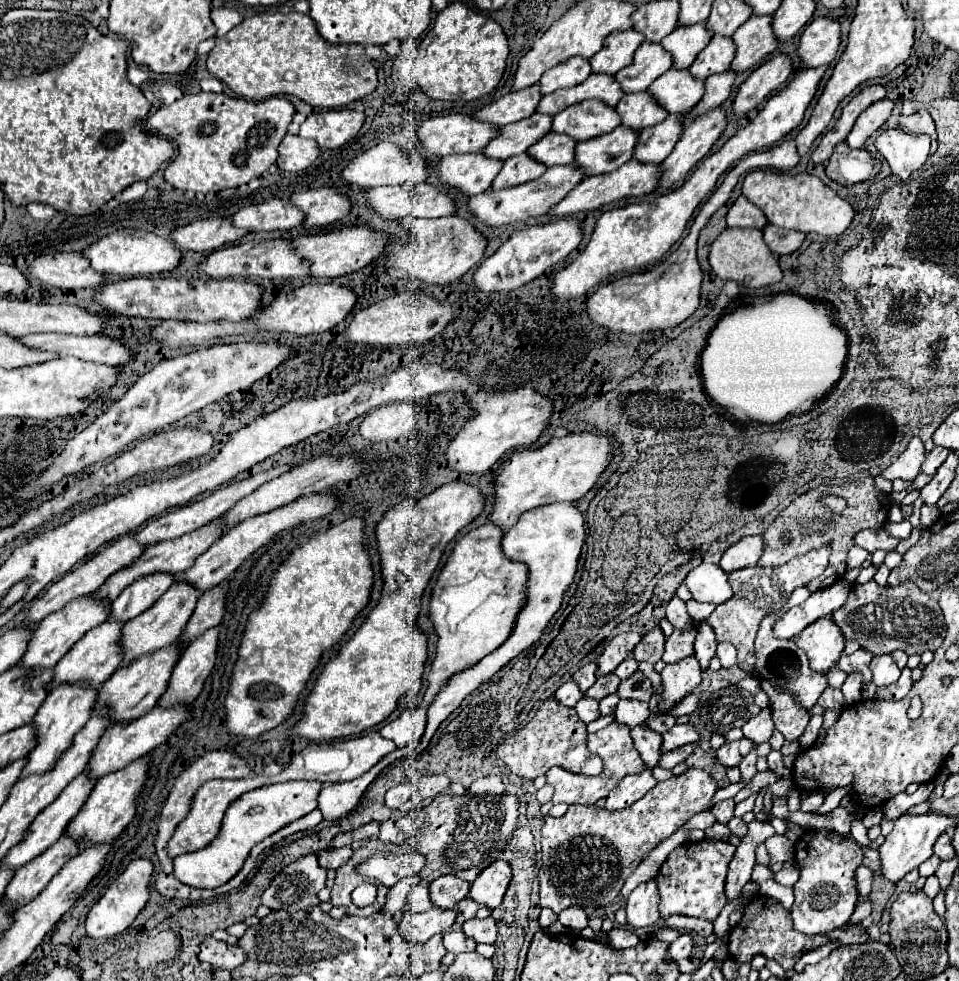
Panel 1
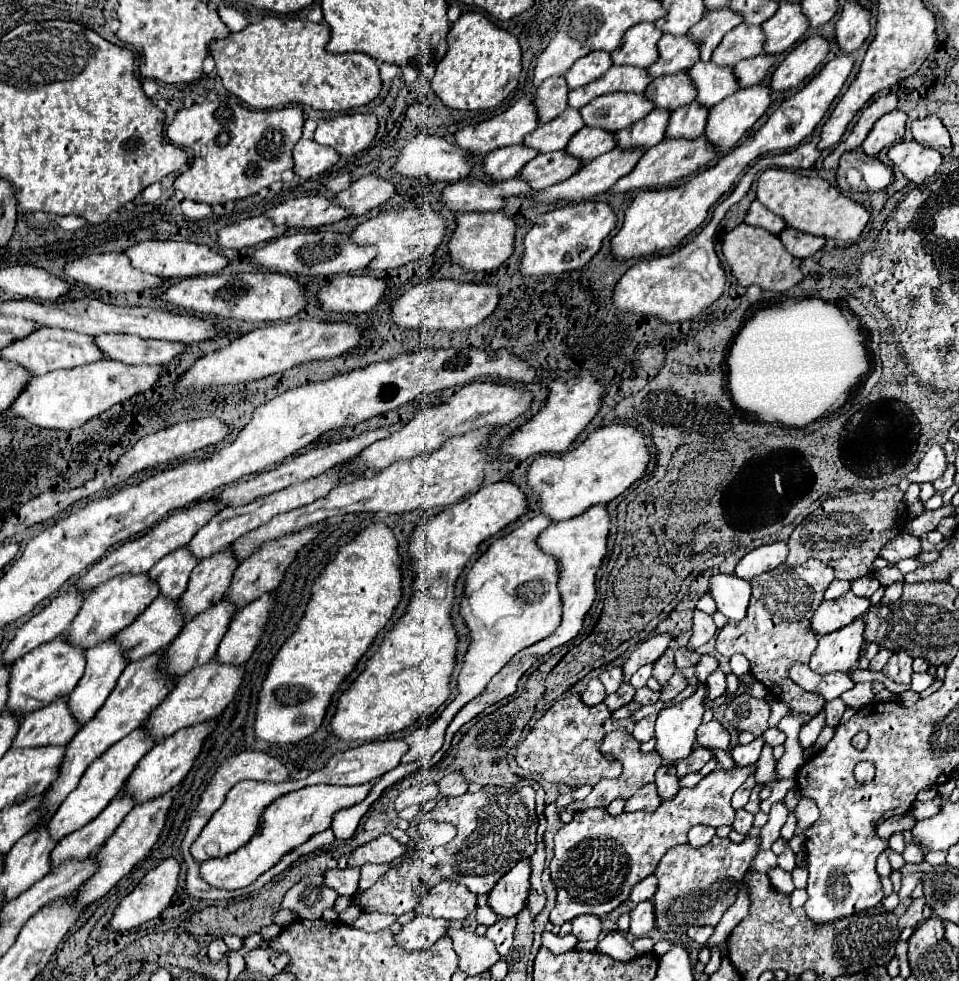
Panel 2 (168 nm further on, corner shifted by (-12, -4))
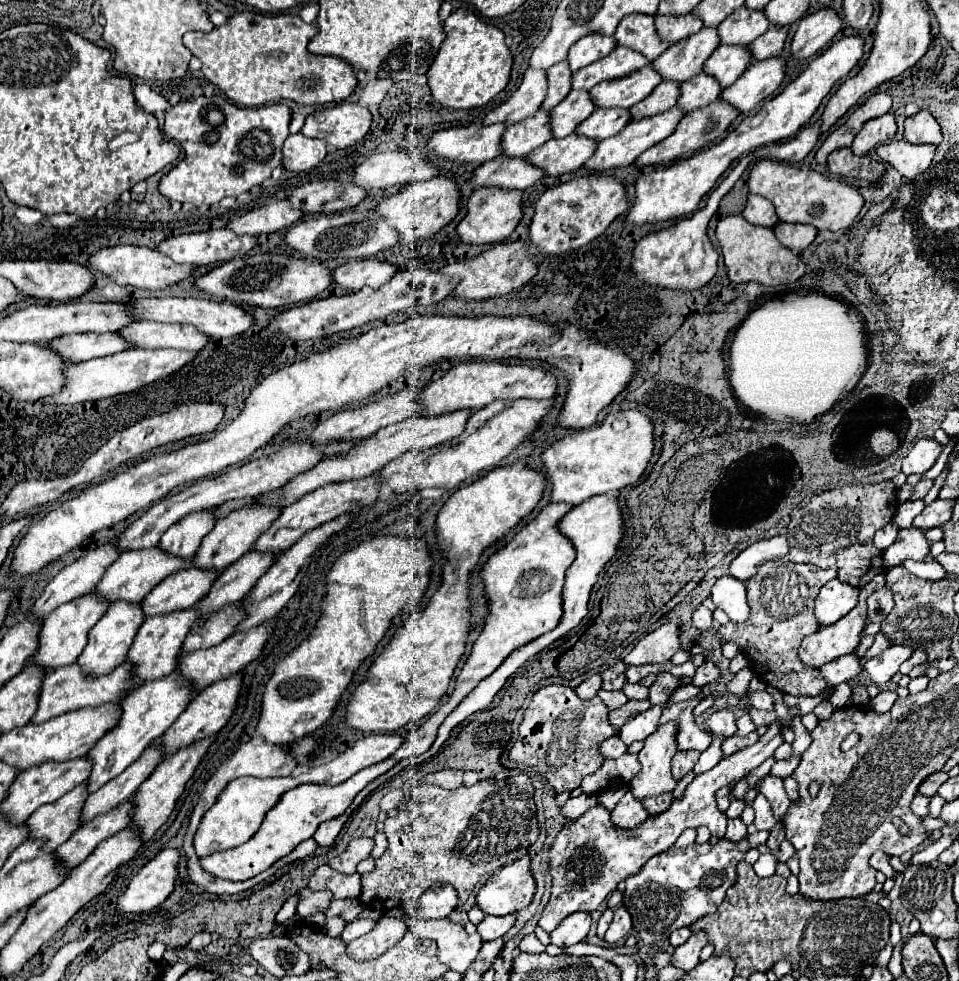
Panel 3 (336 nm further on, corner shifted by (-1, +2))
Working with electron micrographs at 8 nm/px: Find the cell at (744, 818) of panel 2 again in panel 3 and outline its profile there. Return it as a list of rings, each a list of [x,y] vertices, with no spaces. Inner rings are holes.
[[[741,818],[727,820],[727,832],[725,832],[725,838],[727,840],[741,840],[745,836],[747,836],[747,826],[743,824]]]

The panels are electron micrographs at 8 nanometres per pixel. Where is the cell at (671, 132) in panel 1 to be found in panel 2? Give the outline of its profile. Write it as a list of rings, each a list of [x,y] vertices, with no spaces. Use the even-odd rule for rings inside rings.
[[[698,100],[678,108],[670,116],[666,138],[696,138],[704,132],[708,122],[708,108]]]

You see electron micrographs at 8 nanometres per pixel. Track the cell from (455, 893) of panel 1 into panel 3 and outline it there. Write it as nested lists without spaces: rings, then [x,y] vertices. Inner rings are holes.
[[[437,882],[423,892],[419,900],[409,900],[403,904],[403,912],[409,918],[439,920],[447,918],[453,908],[457,908],[457,892],[447,882]]]

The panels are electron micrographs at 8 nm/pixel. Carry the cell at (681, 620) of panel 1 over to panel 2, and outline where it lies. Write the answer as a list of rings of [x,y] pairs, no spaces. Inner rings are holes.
[[[694,610],[694,634],[690,638],[690,644],[688,644],[688,650],[696,650],[700,648],[702,644],[706,644],[714,634],[716,634],[716,624],[712,620],[710,614],[704,614],[700,610]]]

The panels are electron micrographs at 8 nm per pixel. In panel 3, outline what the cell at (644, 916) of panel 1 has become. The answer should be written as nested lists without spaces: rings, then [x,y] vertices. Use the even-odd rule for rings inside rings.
[[[619,906],[619,908],[615,910],[615,918],[613,918],[613,922],[611,922],[611,926],[609,926],[607,934],[605,934],[605,940],[607,940],[607,942],[619,942],[619,940],[623,940],[627,934],[631,934],[631,930],[633,930],[631,916],[629,916],[627,908]]]

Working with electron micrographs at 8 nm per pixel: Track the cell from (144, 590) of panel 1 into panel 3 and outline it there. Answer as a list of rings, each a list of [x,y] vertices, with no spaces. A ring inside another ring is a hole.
[[[211,510],[193,512],[185,520],[179,520],[179,524],[171,526],[159,540],[159,548],[183,560],[195,556],[195,548],[199,548],[201,538],[215,526],[211,514],[213,514]]]

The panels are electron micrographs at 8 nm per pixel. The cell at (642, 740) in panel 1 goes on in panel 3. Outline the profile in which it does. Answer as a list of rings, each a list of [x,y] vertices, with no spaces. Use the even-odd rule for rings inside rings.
[[[665,792],[663,796],[653,796],[643,800],[643,806],[649,810],[649,814],[659,814],[665,812],[673,802],[673,792]]]

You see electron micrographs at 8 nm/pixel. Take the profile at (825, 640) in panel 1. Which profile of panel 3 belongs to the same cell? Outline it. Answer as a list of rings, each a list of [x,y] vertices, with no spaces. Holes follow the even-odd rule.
[[[881,572],[881,574],[877,574],[869,584],[865,584],[863,588],[861,588],[861,596],[859,596],[859,604],[847,614],[847,616],[843,616],[841,620],[837,620],[835,624],[831,624],[831,626],[821,626],[815,634],[811,634],[811,636],[807,636],[805,640],[803,640],[803,644],[801,644],[801,648],[799,648],[799,658],[803,660],[803,664],[807,664],[807,666],[811,666],[811,668],[821,668],[823,664],[827,664],[829,660],[835,660],[835,658],[839,658],[839,656],[843,656],[843,654],[851,654],[855,648],[857,648],[857,644],[859,644],[859,634],[861,634],[861,630],[863,630],[863,626],[865,626],[865,620],[867,620],[867,598],[875,592],[875,590],[879,590],[879,588],[883,588],[885,586],[885,574]]]

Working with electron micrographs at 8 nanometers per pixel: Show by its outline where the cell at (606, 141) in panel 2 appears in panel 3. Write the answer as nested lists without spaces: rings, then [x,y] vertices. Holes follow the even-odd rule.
[[[597,108],[587,120],[583,120],[579,124],[579,128],[575,130],[575,134],[579,136],[589,136],[595,142],[601,142],[605,138],[615,136],[617,132],[621,132],[627,126],[629,120],[629,110],[625,108]]]

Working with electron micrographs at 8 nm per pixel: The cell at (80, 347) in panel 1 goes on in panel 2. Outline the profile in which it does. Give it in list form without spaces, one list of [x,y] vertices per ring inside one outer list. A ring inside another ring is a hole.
[[[100,334],[96,344],[108,358],[126,364],[168,364],[186,350],[182,342],[146,340],[134,334]]]

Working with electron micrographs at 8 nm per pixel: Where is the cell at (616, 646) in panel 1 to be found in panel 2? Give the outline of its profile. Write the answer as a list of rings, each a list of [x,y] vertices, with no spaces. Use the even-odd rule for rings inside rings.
[[[658,634],[658,636],[652,636],[650,640],[642,642],[632,654],[630,658],[624,662],[624,674],[626,674],[626,682],[632,678],[632,674],[644,666],[644,664],[654,664],[670,646],[672,642],[672,636],[670,634]]]

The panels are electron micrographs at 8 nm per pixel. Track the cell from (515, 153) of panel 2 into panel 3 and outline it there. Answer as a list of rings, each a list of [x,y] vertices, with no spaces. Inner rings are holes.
[[[537,110],[535,116],[507,126],[501,138],[501,156],[523,158],[531,150],[545,144],[551,138],[551,130],[547,124],[549,124],[549,112]]]

